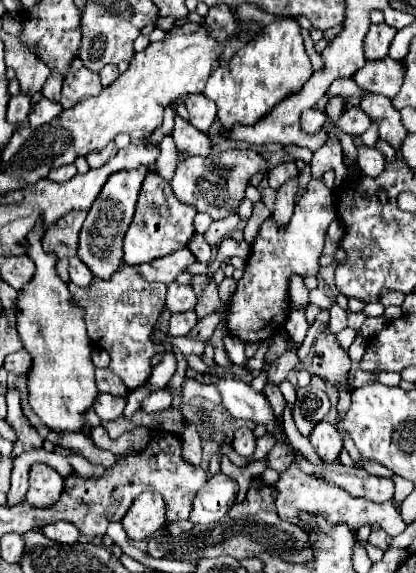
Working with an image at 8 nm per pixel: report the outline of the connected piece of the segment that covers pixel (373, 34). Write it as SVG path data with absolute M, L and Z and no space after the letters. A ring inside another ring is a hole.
M371 24L365 36L365 60L383 60L389 54L389 46L393 36L397 34L395 28L387 24Z

